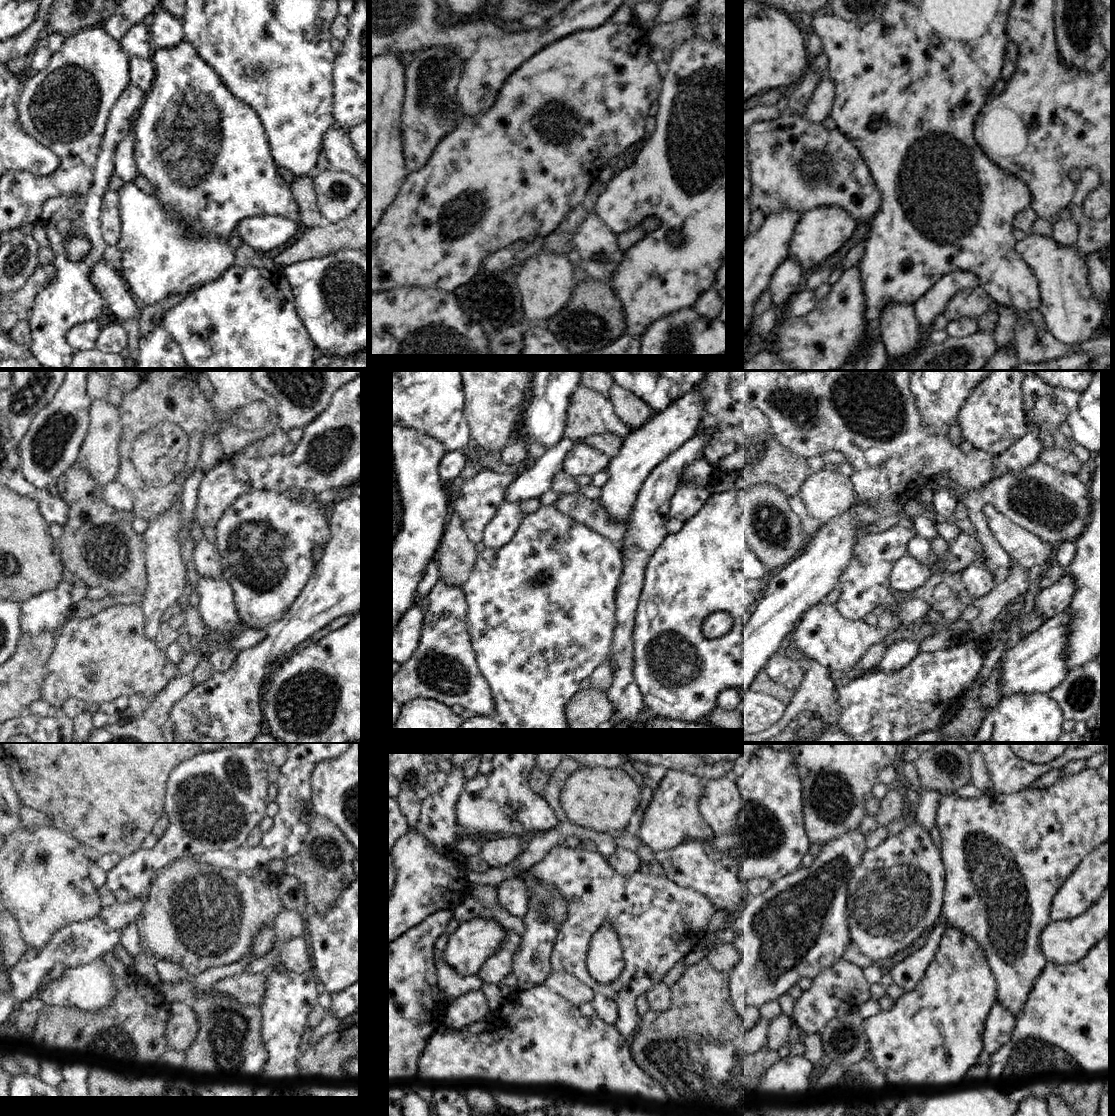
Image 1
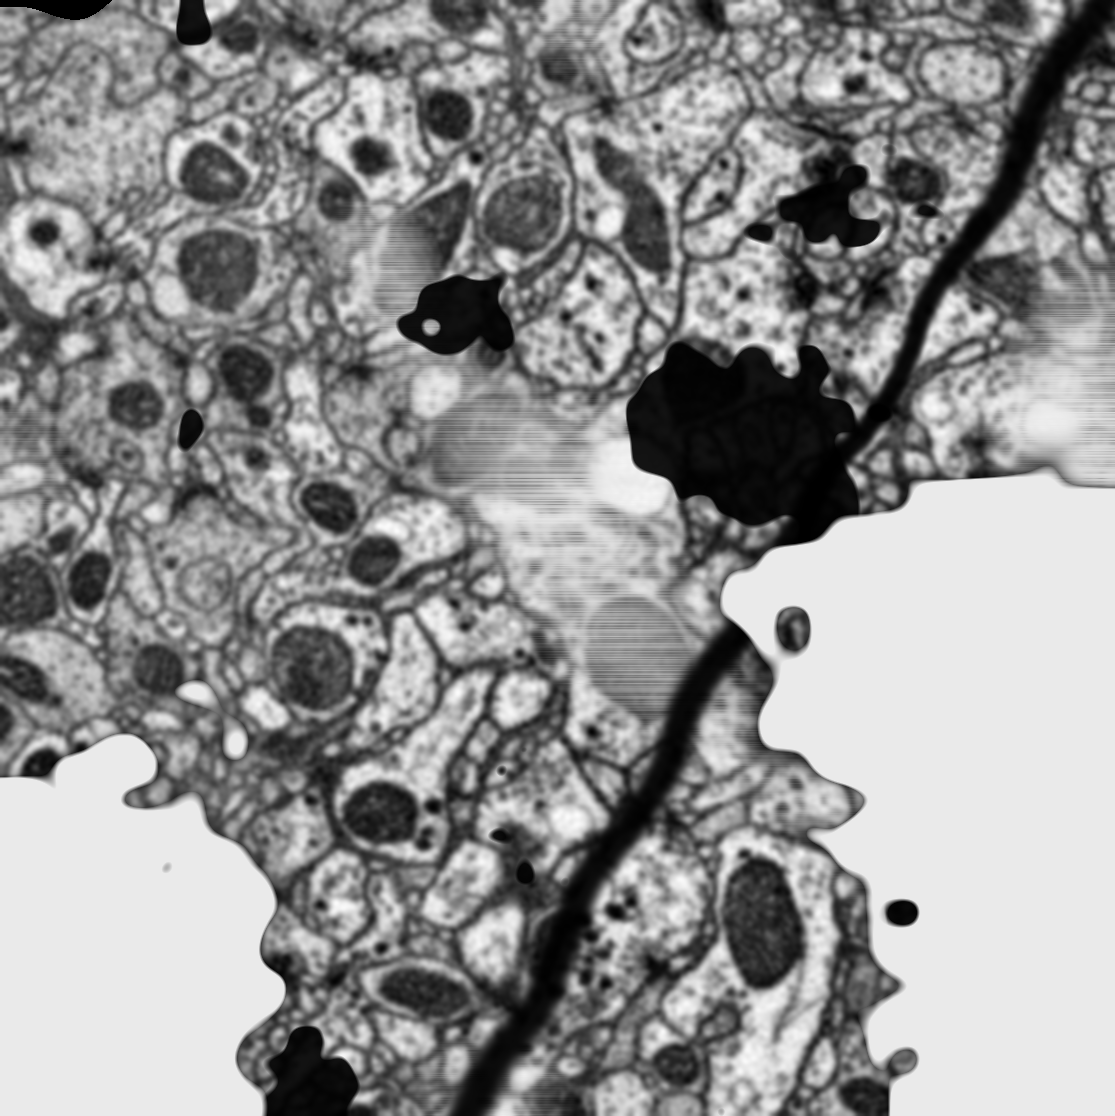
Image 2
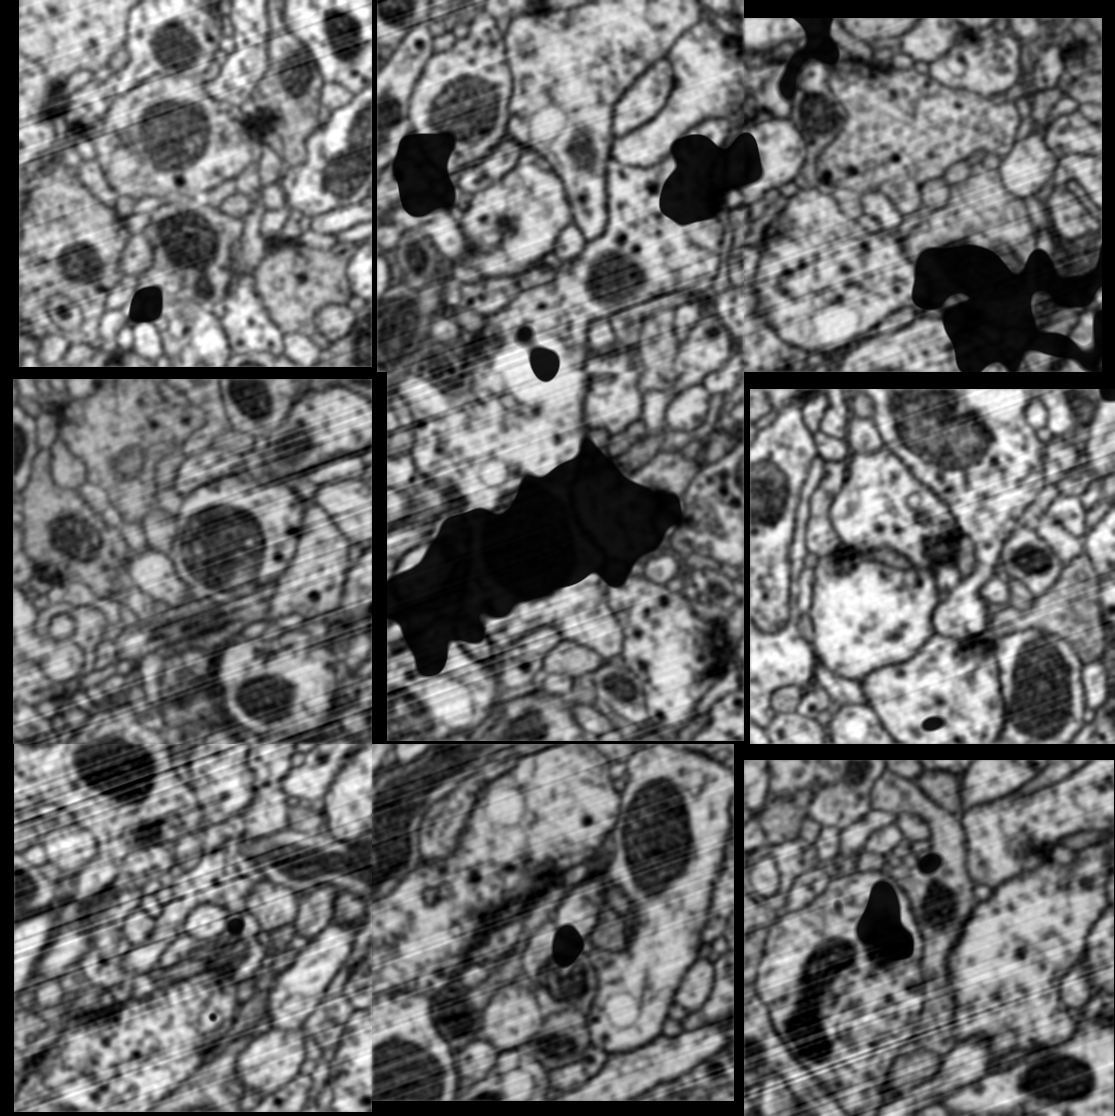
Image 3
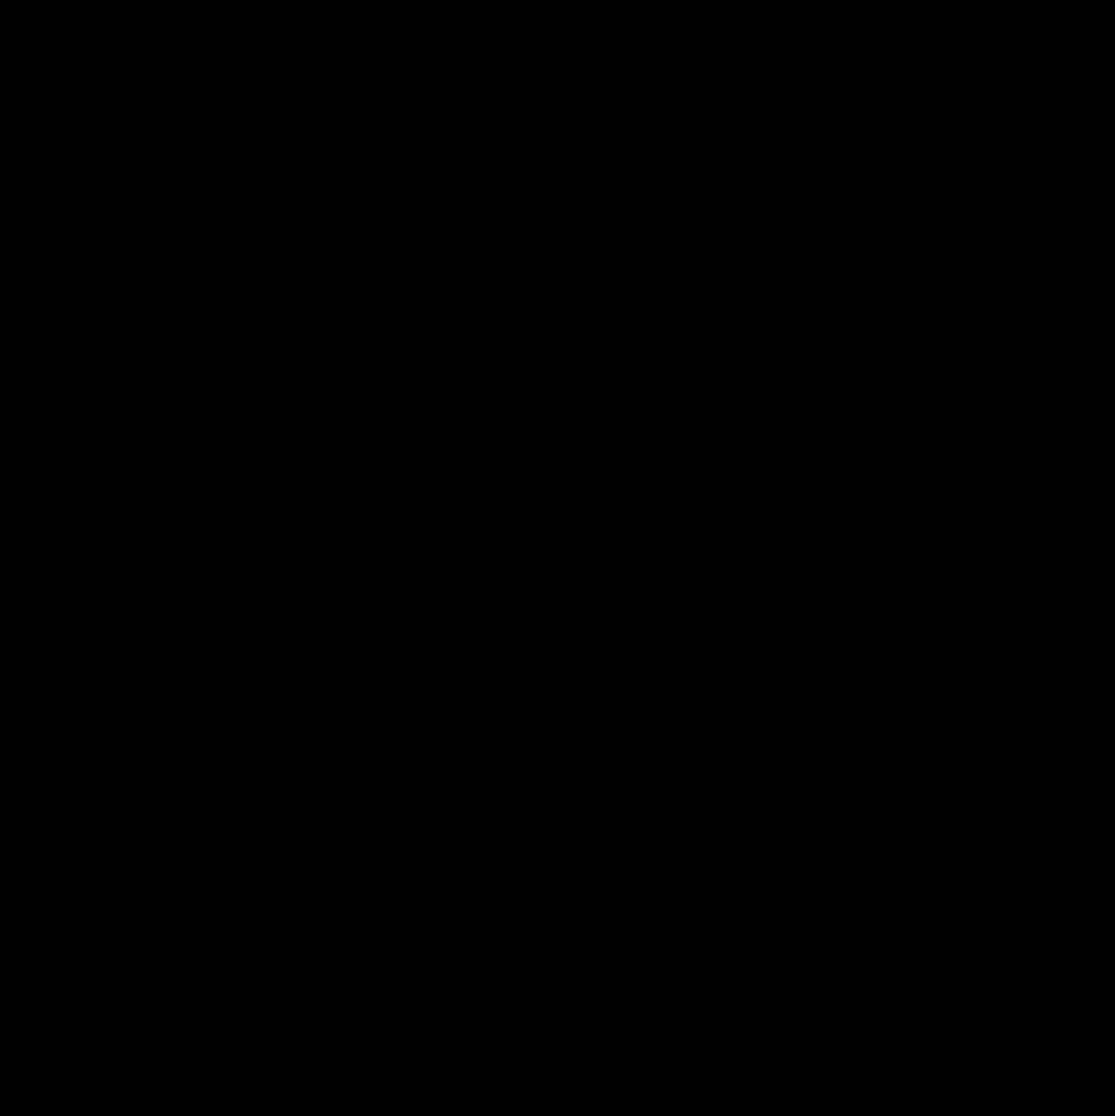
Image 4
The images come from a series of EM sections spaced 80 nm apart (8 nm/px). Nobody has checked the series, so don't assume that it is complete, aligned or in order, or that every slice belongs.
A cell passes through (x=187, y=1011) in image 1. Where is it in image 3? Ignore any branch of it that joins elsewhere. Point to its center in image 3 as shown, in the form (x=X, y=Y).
(x=138, y=257)

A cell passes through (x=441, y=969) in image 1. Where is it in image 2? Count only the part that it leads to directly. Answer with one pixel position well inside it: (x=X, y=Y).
(x=828, y=273)

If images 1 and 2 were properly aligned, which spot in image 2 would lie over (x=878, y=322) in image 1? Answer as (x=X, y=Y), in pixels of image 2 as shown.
(x=593, y=793)

